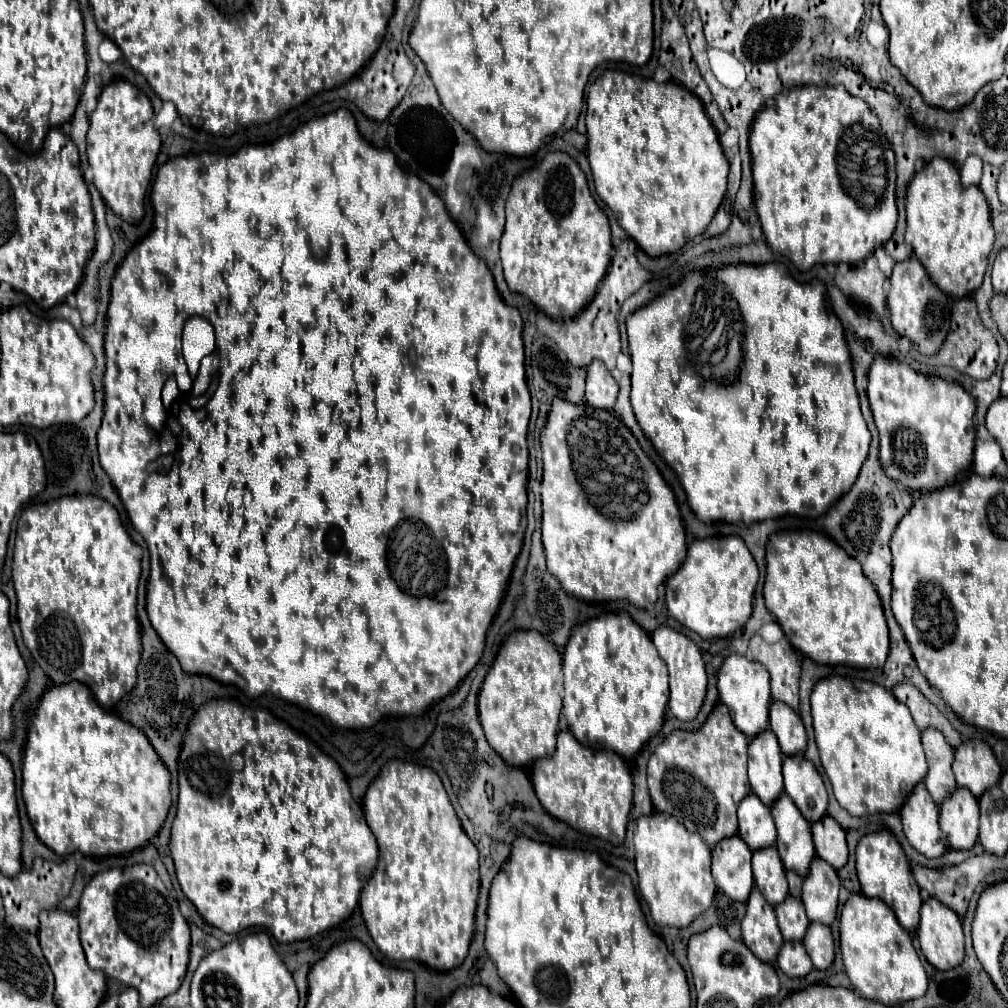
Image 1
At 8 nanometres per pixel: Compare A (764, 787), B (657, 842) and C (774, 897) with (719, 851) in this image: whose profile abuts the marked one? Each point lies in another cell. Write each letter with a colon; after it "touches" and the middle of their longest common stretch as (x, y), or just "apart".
A: apart
B: touches (710, 870)
C: touches (751, 869)

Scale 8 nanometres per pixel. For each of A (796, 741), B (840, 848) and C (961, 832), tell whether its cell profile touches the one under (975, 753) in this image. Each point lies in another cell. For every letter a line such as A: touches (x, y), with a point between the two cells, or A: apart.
A: apart
B: apart
C: touches (969, 791)

